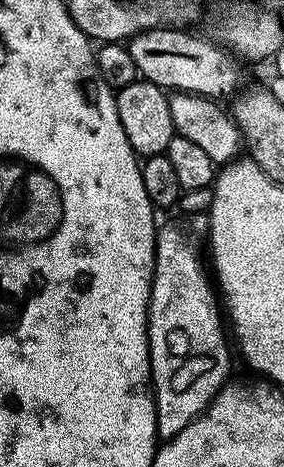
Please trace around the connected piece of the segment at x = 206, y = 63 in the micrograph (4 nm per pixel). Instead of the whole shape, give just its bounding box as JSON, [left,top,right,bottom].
[128,27,242,99]

